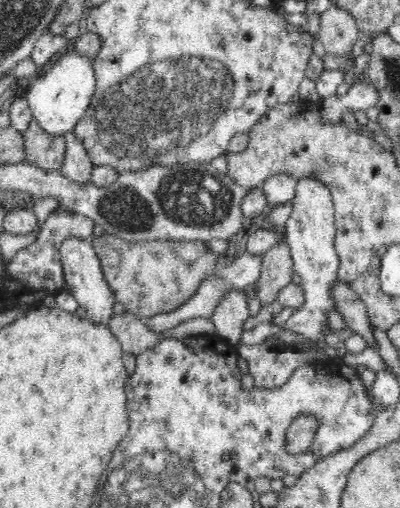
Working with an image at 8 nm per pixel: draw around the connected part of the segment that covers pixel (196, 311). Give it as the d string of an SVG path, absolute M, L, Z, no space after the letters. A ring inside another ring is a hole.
M246 251L240 256L239 260L235 260L232 265L225 268L218 268L215 274L205 279L205 281L201 283L201 286L199 286L199 289L197 289L197 293L185 303L185 306L182 306L172 313L158 314L154 317L144 319L145 326L147 326L149 332L162 335L191 320L198 318L212 320L218 304L221 303L231 291L242 291L250 284L258 281L261 275L263 257L264 253L253 254Z

